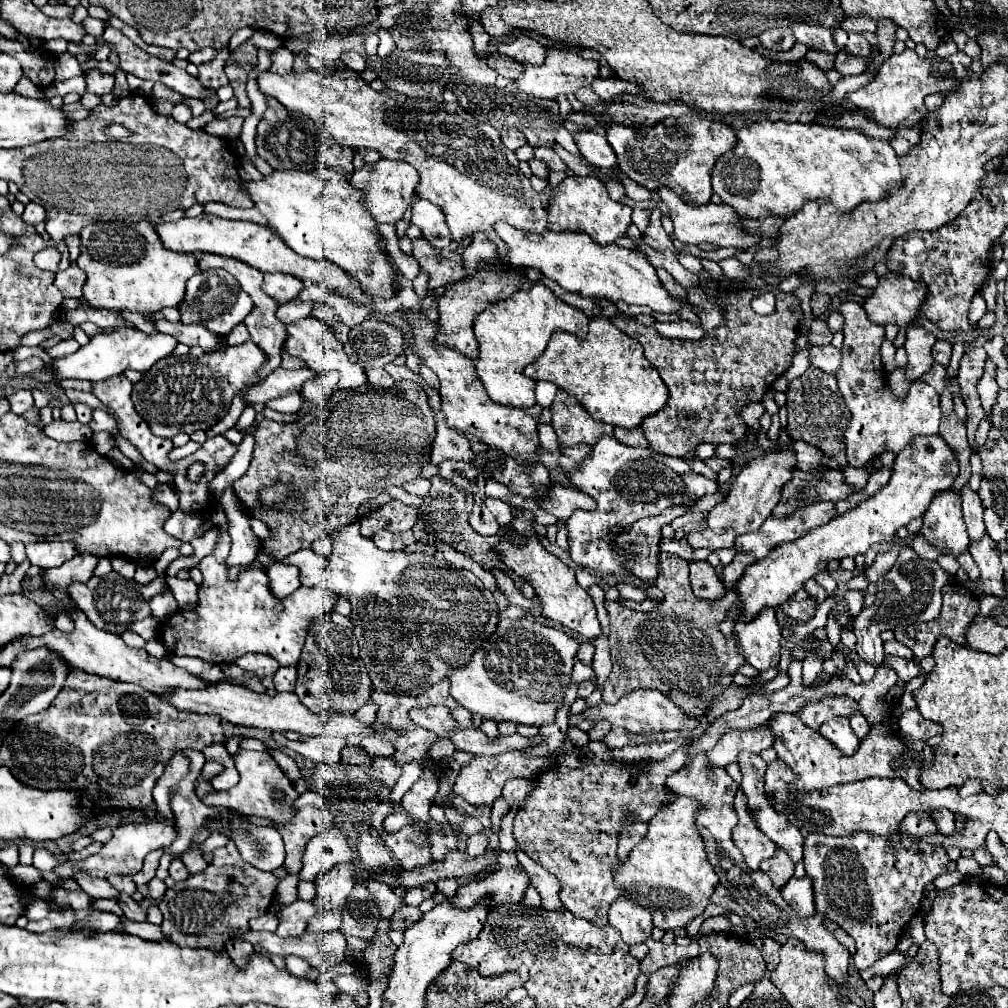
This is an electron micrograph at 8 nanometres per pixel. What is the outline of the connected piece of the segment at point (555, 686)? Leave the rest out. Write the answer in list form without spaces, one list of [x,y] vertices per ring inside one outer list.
[[[500,619],[496,633],[484,641],[480,649],[472,655],[472,661],[460,669],[452,669],[448,675],[450,679],[450,695],[468,711],[482,715],[484,719],[494,719],[494,721],[514,721],[514,723],[524,723],[524,725],[546,725],[556,719],[556,713],[560,707],[564,707],[564,693],[566,687],[570,687],[570,673],[572,673],[572,663],[574,655],[578,653],[580,643],[578,639],[566,635],[560,629],[540,625],[536,621],[524,619],[524,621],[514,621],[514,619]]]

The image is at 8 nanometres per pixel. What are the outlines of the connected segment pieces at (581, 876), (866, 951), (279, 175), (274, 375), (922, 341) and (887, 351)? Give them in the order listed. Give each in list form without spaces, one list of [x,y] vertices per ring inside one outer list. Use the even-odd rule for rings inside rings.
[[[686,739],[684,745],[664,761],[648,761],[644,769],[638,769],[638,765],[622,767],[616,763],[582,761],[580,769],[552,765],[550,769],[534,777],[534,789],[524,799],[514,819],[514,839],[520,851],[524,851],[530,859],[534,859],[540,867],[550,871],[560,881],[560,899],[570,913],[592,921],[596,927],[604,927],[608,923],[608,909],[612,901],[616,901],[616,897],[622,895],[622,889],[614,883],[616,871],[620,867],[620,859],[616,855],[618,837],[622,829],[632,825],[634,821],[648,823],[658,813],[660,801],[674,799],[664,789],[666,777],[678,771],[680,765],[686,765],[684,749],[688,749],[693,740]]]
[[[911,812],[901,822],[898,832],[892,837],[880,837],[872,833],[854,833],[848,837],[830,837],[830,835],[808,835],[804,841],[804,867],[806,875],[814,881],[814,901],[816,909],[828,919],[838,923],[854,941],[856,955],[854,965],[858,971],[868,969],[872,963],[892,953],[902,937],[906,923],[920,909],[920,899],[924,896],[925,886],[932,883],[938,875],[948,869],[946,849],[940,845],[930,845],[921,841],[923,837],[937,833],[938,829],[930,815],[924,812]],[[906,835],[918,838],[908,849],[902,847],[902,837]]]
[[[318,169],[310,173],[302,171],[276,171],[270,177],[264,177],[262,181],[240,181],[240,185],[250,193],[252,201],[260,207],[264,217],[268,219],[270,227],[278,231],[282,241],[292,247],[298,255],[308,259],[326,259],[338,267],[342,267],[350,277],[354,277],[360,283],[360,289],[370,299],[384,299],[388,301],[400,291],[400,279],[398,269],[392,261],[392,257],[380,249],[382,235],[378,231],[378,223],[364,205],[364,193],[360,189],[354,189],[348,179],[332,169]]]
[[[276,369],[272,371],[266,379],[260,383],[252,385],[248,391],[244,391],[242,399],[246,405],[256,405],[264,403],[274,397],[282,397],[294,389],[300,389],[304,381],[312,379],[316,375],[314,369],[296,369],[296,371],[286,371],[286,369]]]
[[[924,327],[906,329],[904,349],[908,353],[908,363],[906,363],[906,381],[908,383],[914,383],[916,379],[920,379],[922,375],[926,375],[932,369],[932,365],[934,365],[932,345],[936,341],[938,339]]]
[[[884,341],[882,343],[882,349],[880,349],[880,353],[882,353],[882,365],[884,365],[884,369],[890,373],[892,369],[894,369],[894,343],[892,341]]]

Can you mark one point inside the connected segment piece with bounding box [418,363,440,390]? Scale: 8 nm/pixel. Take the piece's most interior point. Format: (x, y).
(428, 375)

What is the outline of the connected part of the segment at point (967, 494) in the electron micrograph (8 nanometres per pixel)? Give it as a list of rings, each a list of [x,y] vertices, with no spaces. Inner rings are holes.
[[[970,487],[964,489],[962,493],[962,511],[964,511],[964,521],[968,527],[968,535],[974,543],[978,543],[986,529],[984,529],[984,521],[982,521],[982,503],[978,493],[974,493]]]

